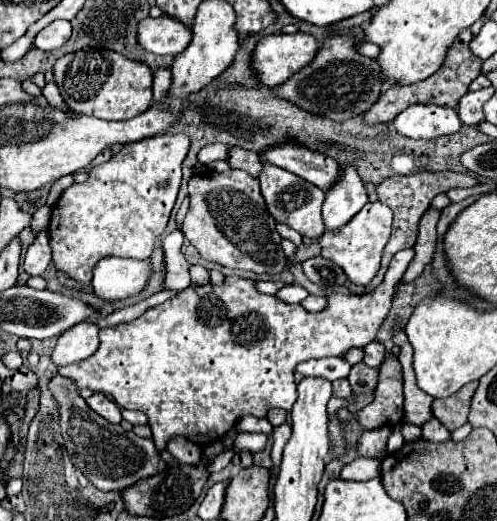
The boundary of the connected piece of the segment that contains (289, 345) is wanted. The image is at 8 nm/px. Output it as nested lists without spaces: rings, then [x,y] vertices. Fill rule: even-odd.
[[[413,249],[399,251],[389,263],[389,273],[383,283],[373,293],[333,293],[329,305],[319,313],[309,313],[301,305],[287,305],[275,295],[263,295],[255,289],[251,279],[237,275],[225,277],[223,285],[217,287],[187,287],[177,297],[147,309],[133,321],[101,329],[99,349],[83,361],[59,367],[59,373],[75,381],[77,389],[91,389],[109,395],[117,405],[121,405],[121,409],[143,411],[149,417],[153,441],[159,451],[163,451],[167,441],[177,435],[199,445],[209,445],[221,439],[243,415],[263,417],[273,407],[291,411],[297,399],[293,371],[301,361],[343,355],[351,347],[365,347],[375,341],[377,329],[389,313],[395,285],[401,281],[401,275],[413,255]]]

